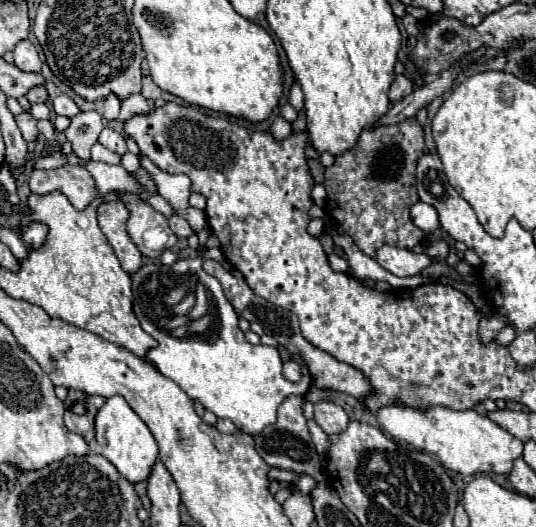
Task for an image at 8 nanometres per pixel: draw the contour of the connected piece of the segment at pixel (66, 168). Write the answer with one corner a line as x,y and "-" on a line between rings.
69,163
49,171
35,169
29,175
29,189
37,195
61,191
63,195
67,195
75,209
85,209
97,197
95,181
89,171
85,167
75,167

